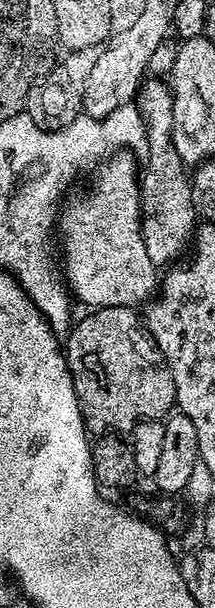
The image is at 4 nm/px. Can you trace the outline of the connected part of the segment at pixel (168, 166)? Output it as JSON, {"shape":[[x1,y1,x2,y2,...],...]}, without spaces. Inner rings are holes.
{"shape":[[146,77,144,81,140,83,139,89,136,91,135,97,135,105,137,111,139,112,139,116,143,120,143,124,145,125,145,148,143,151,143,157,145,157,145,166,143,162,143,169,139,174,139,185,141,188,141,235,143,236,143,244,147,247,147,256,151,256,151,260,153,263,159,268,168,267,170,264,176,263,178,259,182,257,181,253,186,250,190,245,191,239,195,234,195,223,198,221,199,215,197,213,197,207,193,205,193,187,191,185,191,174,187,169,187,165,180,158,179,153,175,150,175,144,173,143,172,138,172,104,173,104,173,92,170,89,170,83,168,81,163,80,160,82,157,78,149,78]]}

